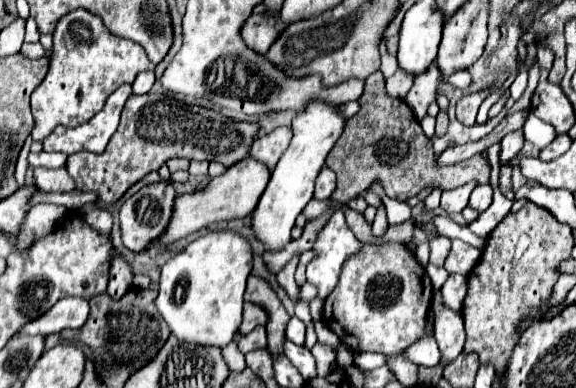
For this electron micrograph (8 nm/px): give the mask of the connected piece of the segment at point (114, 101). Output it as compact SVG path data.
M130 85L118 87L106 101L104 109L96 113L88 123L80 127L58 127L46 137L44 149L47 152L64 152L71 155L80 151L102 153L118 127L122 105L132 93Z

